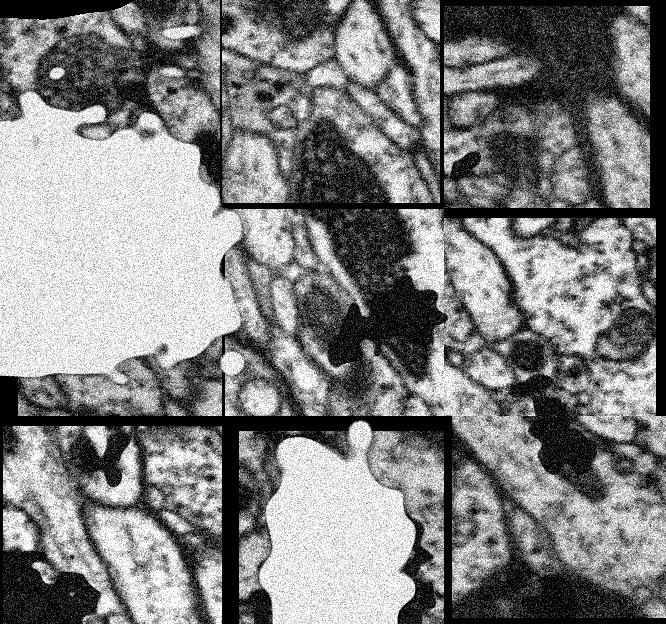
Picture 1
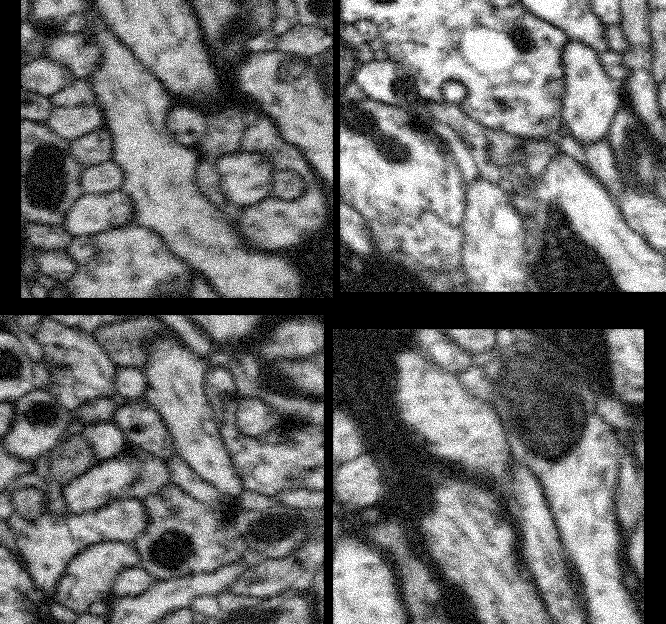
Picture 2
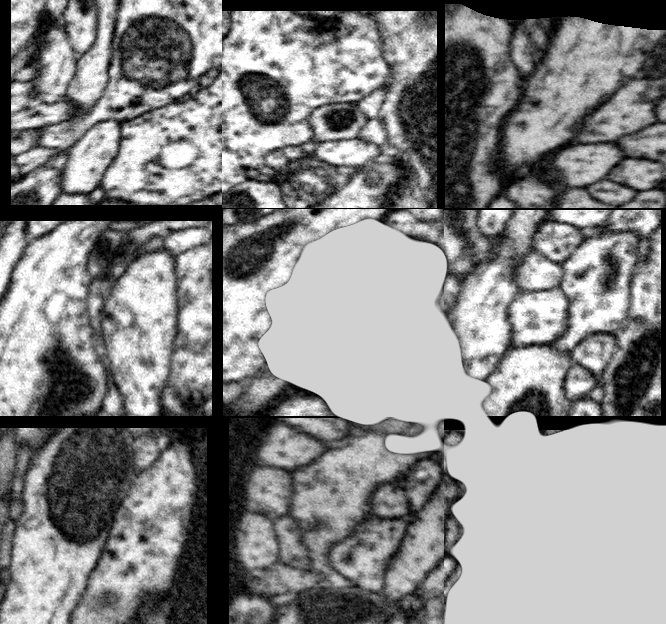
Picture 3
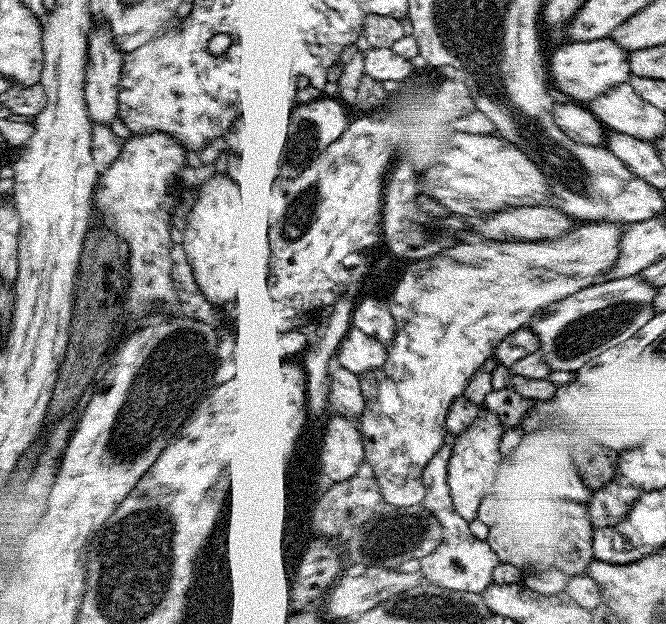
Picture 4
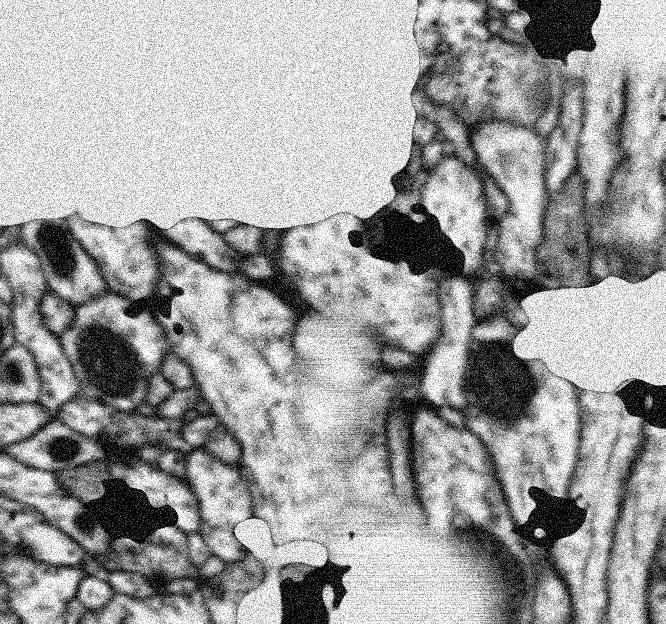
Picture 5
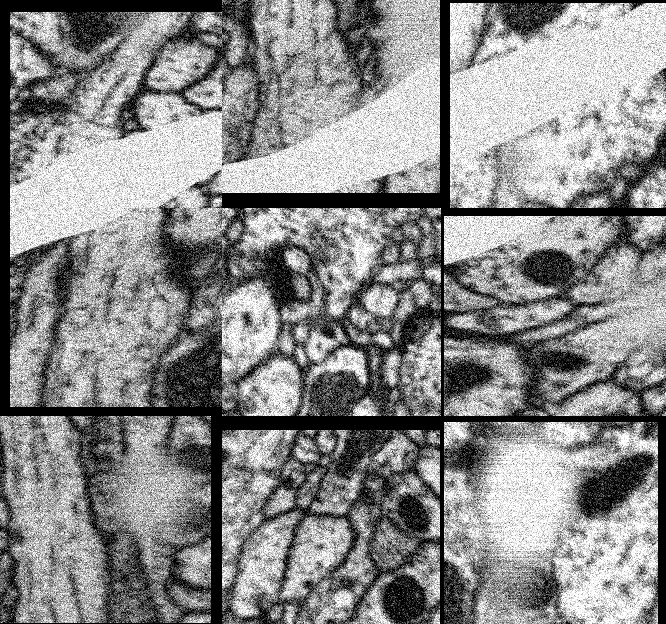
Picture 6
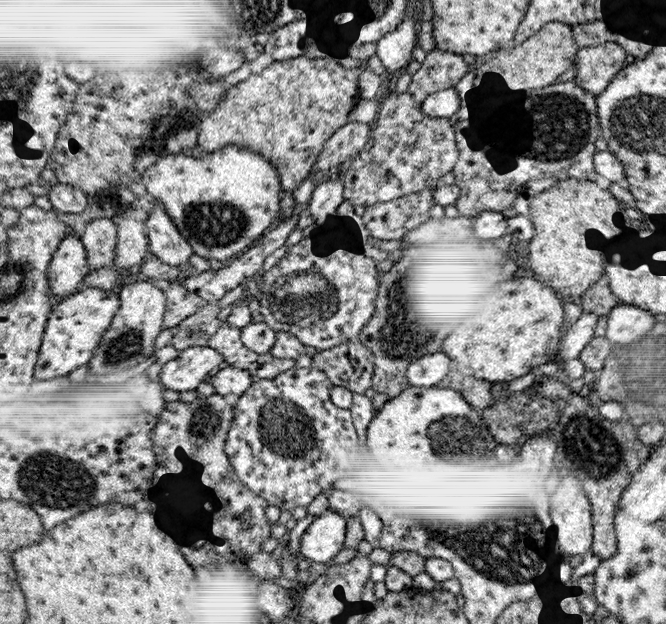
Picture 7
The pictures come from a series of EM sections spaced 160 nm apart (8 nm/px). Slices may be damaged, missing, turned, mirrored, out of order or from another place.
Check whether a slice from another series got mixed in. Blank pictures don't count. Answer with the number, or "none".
7

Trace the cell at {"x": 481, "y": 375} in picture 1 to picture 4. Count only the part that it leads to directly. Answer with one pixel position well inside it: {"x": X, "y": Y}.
{"x": 382, "y": 65}

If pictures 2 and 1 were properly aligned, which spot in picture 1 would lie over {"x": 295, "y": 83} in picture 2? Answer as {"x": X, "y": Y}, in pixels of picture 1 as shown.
{"x": 481, "y": 415}

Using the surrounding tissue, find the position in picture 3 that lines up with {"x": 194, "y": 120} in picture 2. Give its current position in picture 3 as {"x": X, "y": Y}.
{"x": 469, "y": 223}

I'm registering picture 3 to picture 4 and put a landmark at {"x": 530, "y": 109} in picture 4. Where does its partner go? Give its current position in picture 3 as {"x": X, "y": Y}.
{"x": 478, "y": 198}

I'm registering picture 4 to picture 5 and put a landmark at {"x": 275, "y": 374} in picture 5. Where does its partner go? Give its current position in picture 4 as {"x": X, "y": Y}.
{"x": 413, "y": 346}

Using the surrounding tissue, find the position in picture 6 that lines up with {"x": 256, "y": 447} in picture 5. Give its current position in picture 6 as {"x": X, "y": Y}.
{"x": 246, "y": 504}

